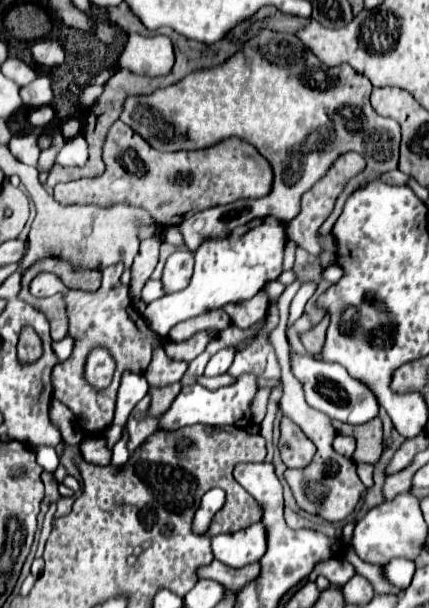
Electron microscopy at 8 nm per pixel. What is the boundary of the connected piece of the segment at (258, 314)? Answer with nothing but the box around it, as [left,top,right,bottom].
[224,290,268,330]

